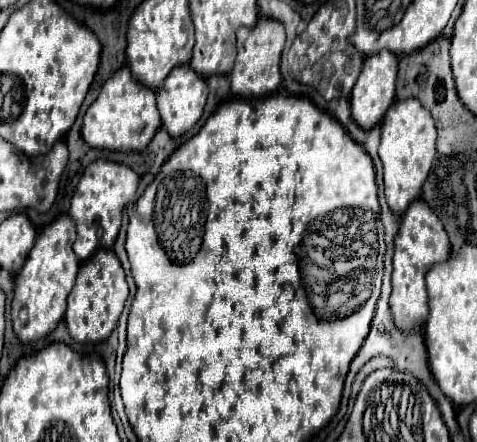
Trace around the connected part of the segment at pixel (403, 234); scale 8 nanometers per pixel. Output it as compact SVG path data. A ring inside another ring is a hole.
M416 199L414 203L410 203L406 213L402 215L394 245L396 245L396 251L394 251L390 309L392 309L394 323L402 331L412 331L416 327L422 327L428 317L428 295L426 295L424 273L430 265L448 259L450 241L440 219L434 215L434 211L422 199Z

